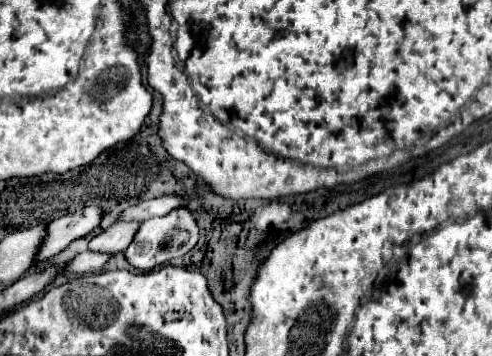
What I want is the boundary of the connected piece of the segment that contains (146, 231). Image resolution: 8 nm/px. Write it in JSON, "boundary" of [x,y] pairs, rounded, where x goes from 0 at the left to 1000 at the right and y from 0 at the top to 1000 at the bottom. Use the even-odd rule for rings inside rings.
{"boundary":[[[360,584],[348,590],[339,607],[327,612],[303,612],[303,624],[291,624],[278,663],[254,702],[254,725],[262,730],[266,747],[278,758],[311,758],[315,747],[343,736],[348,725],[368,725],[376,719],[404,674],[404,635],[388,601],[388,590]]]}

